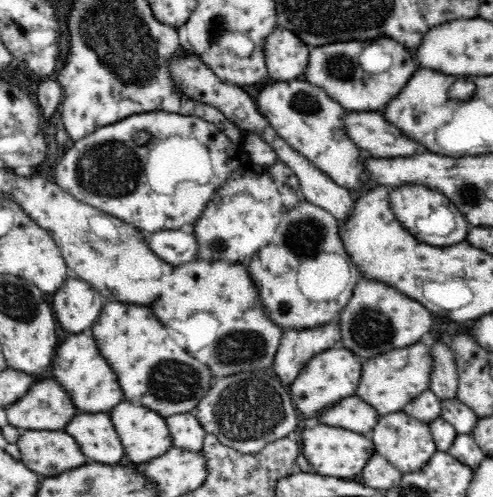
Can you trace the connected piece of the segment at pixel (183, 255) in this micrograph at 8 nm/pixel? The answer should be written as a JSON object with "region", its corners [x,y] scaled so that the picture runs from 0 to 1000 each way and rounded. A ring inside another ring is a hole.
{"region":[[[316,467],[304,471],[300,491],[308,491],[308,503],[341,531],[373,531],[402,521],[402,485],[394,467]]]}

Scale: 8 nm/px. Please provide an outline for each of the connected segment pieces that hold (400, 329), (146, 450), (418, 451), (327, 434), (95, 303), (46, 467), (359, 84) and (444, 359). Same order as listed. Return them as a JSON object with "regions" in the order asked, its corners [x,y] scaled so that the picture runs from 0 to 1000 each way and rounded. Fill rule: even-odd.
{"regions":[[[[730,561],[708,608],[690,628],[686,648],[698,698],[714,704],[728,722],[742,724],[852,690],[852,680],[872,670],[876,660],[876,628],[795,575],[763,563]]],[[[247,809],[227,821],[227,849],[268,930],[304,930],[351,899],[337,843],[308,823]]],[[[817,825],[775,835],[755,869],[763,905],[817,954],[852,946],[886,907],[870,853],[828,837]]],[[[649,849],[623,855],[609,871],[609,901],[639,954],[716,966],[726,966],[751,913],[755,913],[755,905],[759,905],[755,885],[742,881],[738,873]]],[[[142,557],[110,590],[105,628],[124,662],[138,664],[138,670],[183,668],[203,636],[207,608],[207,594],[187,571]]],[[[41,865],[34,895],[49,936],[89,958],[174,934],[154,885],[122,865]]],[[[791,78],[791,101],[795,101],[791,141],[767,149],[746,147],[726,125],[730,107],[742,91],[740,85],[738,89],[734,85],[732,80],[710,80],[710,85],[661,89],[661,93],[637,97],[629,105],[625,137],[617,149],[625,167],[653,175],[673,201],[690,207],[706,225],[742,225],[742,221],[775,225],[781,213],[813,183],[813,177],[819,177],[819,169],[844,141],[844,125],[822,93]]],[[[884,682],[872,700],[872,710],[880,718],[876,753],[872,753],[872,785],[895,809],[925,801],[931,757],[917,702],[903,688]]]]}

